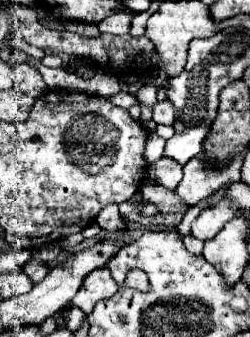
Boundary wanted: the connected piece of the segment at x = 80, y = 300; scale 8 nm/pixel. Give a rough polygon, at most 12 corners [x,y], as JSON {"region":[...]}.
{"region":[[110,270],[86,276],[72,304],[90,314],[98,300],[116,294]]}

